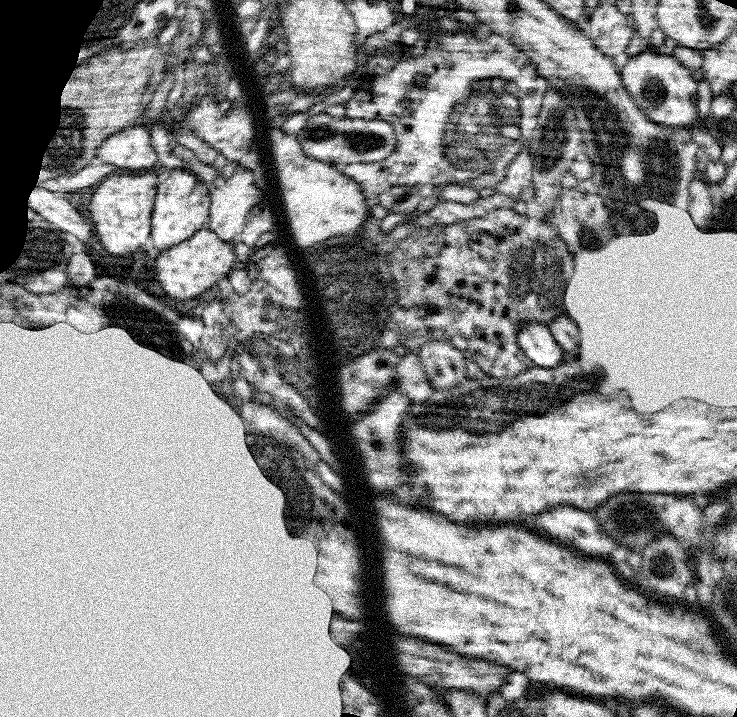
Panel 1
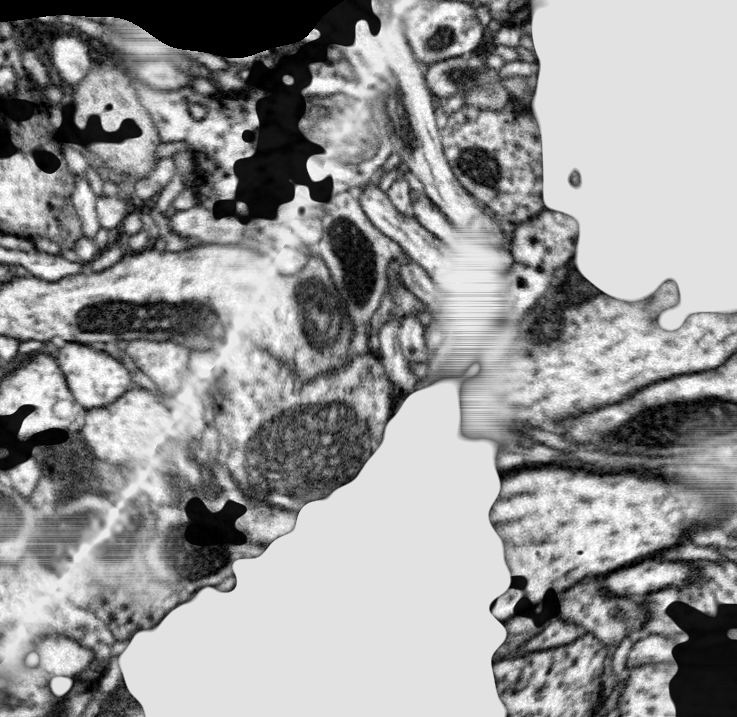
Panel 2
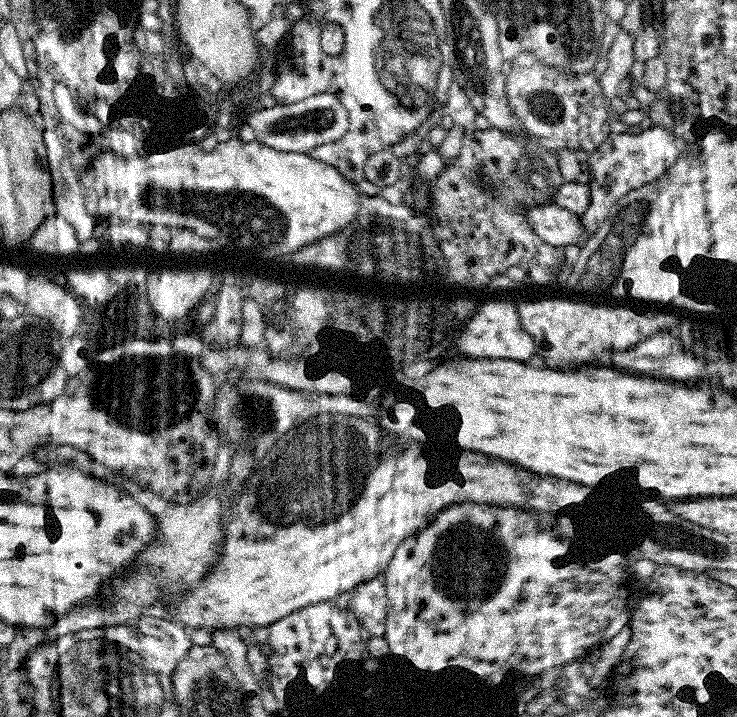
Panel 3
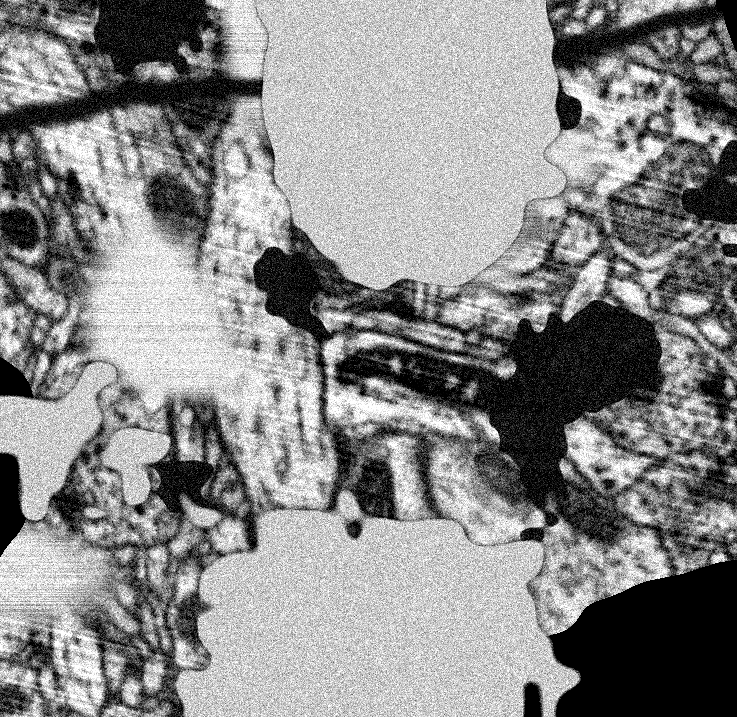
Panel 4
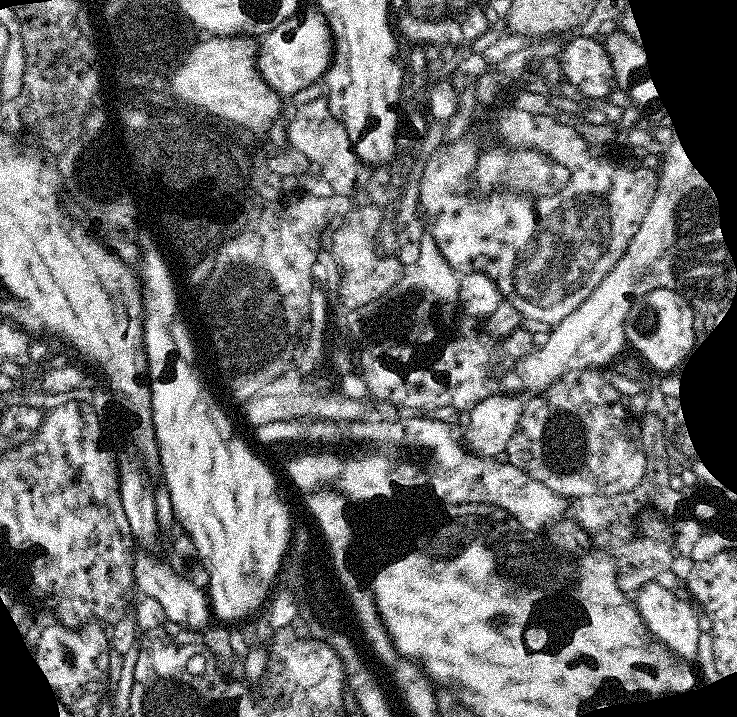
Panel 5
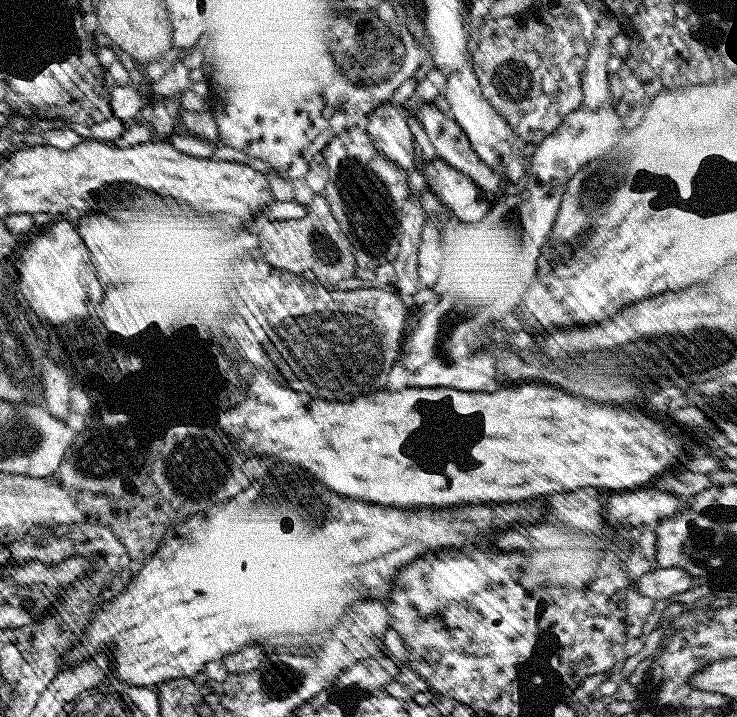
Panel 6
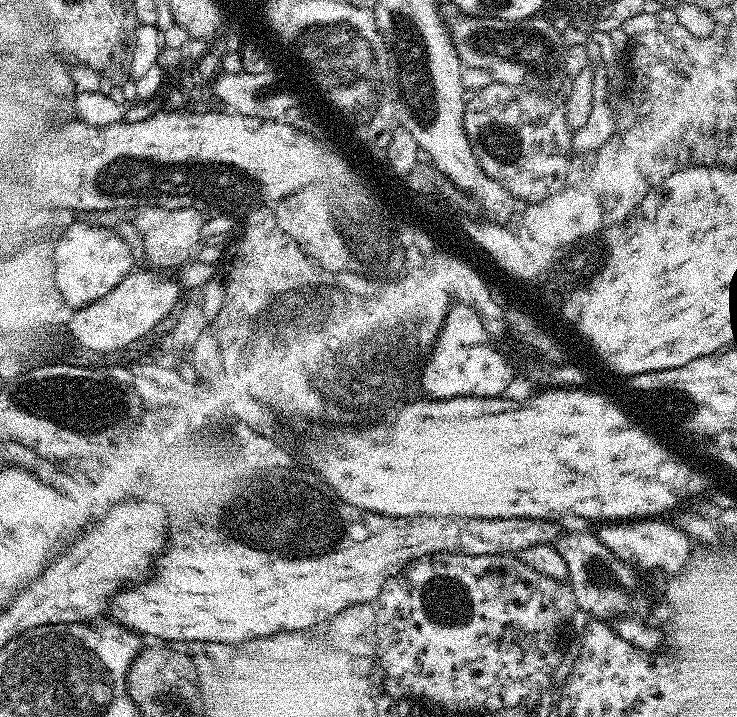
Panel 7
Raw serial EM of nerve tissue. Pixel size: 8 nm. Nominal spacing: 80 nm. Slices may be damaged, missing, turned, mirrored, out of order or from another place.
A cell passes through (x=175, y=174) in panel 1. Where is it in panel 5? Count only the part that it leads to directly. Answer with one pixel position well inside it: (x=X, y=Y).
(x=294, y=57)

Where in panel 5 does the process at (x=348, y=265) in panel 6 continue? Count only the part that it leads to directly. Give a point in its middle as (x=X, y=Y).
(x=363, y=275)

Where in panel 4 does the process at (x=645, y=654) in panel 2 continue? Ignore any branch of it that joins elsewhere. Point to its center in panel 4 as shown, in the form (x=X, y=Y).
(x=157, y=557)

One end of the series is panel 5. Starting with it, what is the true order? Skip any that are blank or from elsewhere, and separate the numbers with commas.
5, 4, 6, 2, 7, 3, 1

